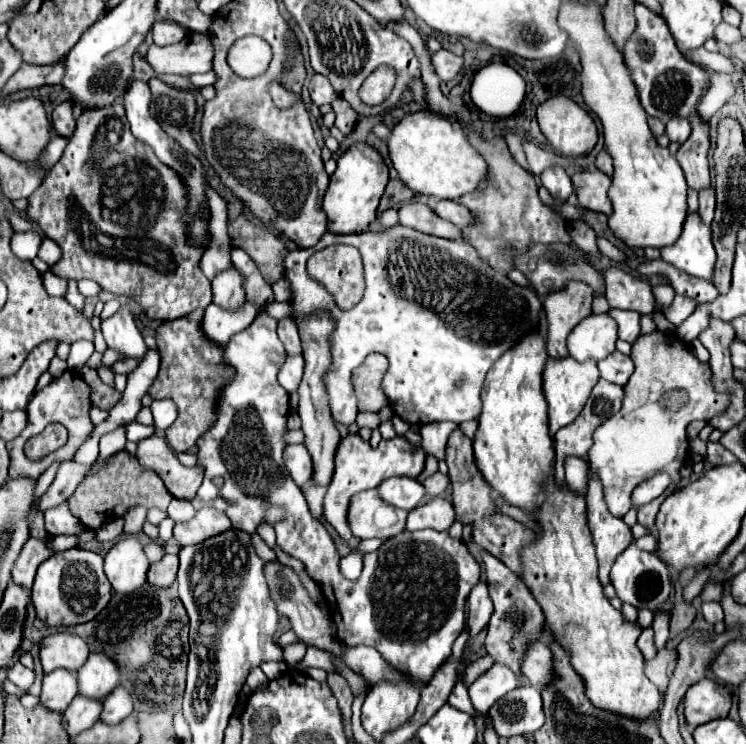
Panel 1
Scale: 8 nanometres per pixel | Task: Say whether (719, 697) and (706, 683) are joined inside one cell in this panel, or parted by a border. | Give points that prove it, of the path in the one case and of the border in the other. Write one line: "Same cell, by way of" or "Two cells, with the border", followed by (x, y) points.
Same cell, by way of (709, 694)

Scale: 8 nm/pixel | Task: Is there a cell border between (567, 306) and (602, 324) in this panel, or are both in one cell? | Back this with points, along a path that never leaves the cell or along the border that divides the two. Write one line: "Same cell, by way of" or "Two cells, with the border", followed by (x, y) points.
Two cells, with the border (569, 356), (566, 341), (571, 330), (581, 320), (584, 320), (591, 314)

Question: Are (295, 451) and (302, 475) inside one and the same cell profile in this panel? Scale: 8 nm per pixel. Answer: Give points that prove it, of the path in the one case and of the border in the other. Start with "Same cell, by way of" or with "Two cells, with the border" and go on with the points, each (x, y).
Same cell, by way of (298, 463)

